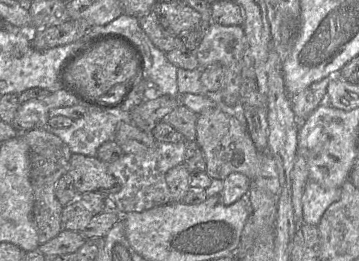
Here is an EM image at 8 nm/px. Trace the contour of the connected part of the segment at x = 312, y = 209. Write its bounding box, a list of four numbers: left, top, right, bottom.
[302,180,340,226]

